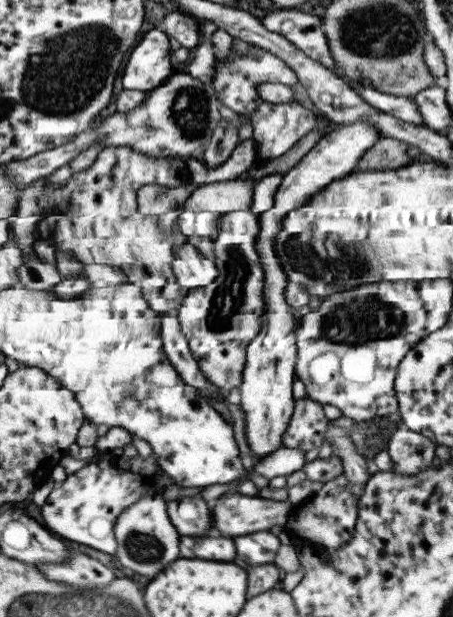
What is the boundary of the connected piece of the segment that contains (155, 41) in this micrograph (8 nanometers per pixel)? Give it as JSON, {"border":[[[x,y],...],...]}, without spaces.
{"border":[[[155,28],[142,37],[141,43],[134,47],[133,53],[126,64],[122,78],[123,89],[149,92],[162,86],[174,73],[177,72],[171,64],[171,41],[168,34],[161,28]]]}

